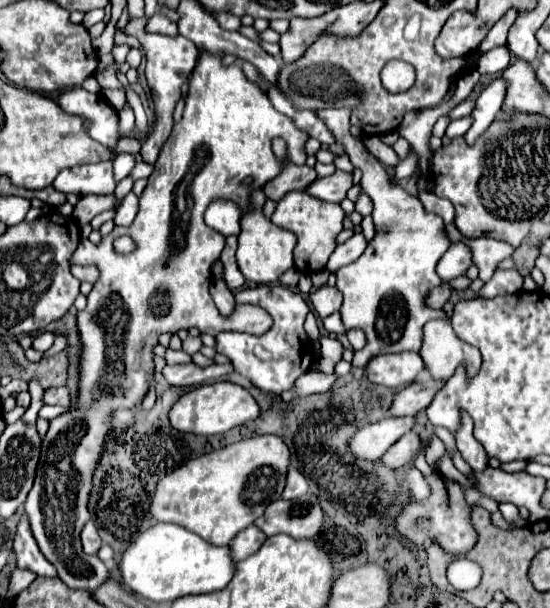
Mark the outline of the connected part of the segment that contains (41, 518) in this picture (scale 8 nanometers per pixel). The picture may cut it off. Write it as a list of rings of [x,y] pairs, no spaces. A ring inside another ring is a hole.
[[[204,49],[198,51],[198,63],[188,81],[182,121],[174,125],[168,141],[160,151],[160,157],[154,165],[154,173],[148,177],[148,187],[140,197],[140,209],[134,223],[130,225],[130,229],[114,227],[114,231],[108,237],[104,237],[100,245],[94,245],[88,239],[80,241],[74,253],[74,263],[96,263],[100,267],[100,279],[88,293],[86,309],[76,313],[76,329],[82,343],[78,367],[78,401],[70,411],[50,421],[50,429],[42,439],[42,455],[38,461],[34,487],[24,503],[24,511],[30,519],[30,527],[42,555],[56,567],[58,577],[70,589],[94,591],[94,587],[100,587],[106,581],[106,575],[110,575],[106,565],[102,569],[102,561],[96,555],[86,555],[82,551],[80,529],[90,519],[88,497],[92,491],[96,467],[102,459],[102,451],[106,449],[104,441],[114,427],[112,415],[120,407],[136,407],[150,391],[150,377],[154,377],[152,357],[154,347],[158,345],[158,337],[162,333],[175,334],[180,329],[189,330],[192,327],[198,327],[200,333],[208,335],[218,335],[220,331],[242,331],[250,335],[262,335],[270,329],[272,323],[270,315],[262,311],[262,307],[236,305],[232,315],[228,315],[226,319],[216,309],[208,293],[212,279],[210,265],[220,257],[224,249],[224,235],[204,223],[204,211],[214,199],[232,199],[246,211],[250,193],[254,189],[263,188],[282,169],[282,165],[276,161],[272,153],[272,139],[282,137],[288,145],[288,159],[292,163],[304,165],[304,145],[308,141],[308,133],[300,131],[290,117],[278,113],[272,107],[268,95],[256,83],[246,79],[238,63],[224,65],[222,55],[214,55]],[[248,177],[252,179],[252,183],[244,183]],[[120,235],[130,235],[138,243],[138,249],[130,255],[116,255],[112,241]]]

